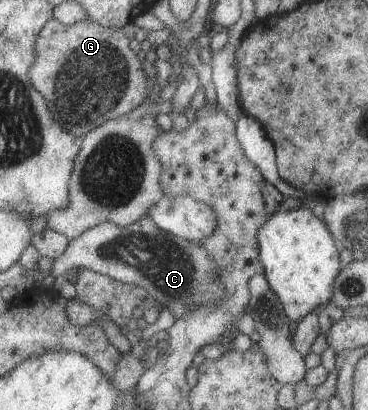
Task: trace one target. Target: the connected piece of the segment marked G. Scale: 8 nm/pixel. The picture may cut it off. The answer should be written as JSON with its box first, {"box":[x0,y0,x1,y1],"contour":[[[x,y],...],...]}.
{"box":[32,17,148,137],"contour":[[[55,17],[47,23],[37,39],[36,65],[32,67],[32,83],[48,99],[48,107],[58,123],[69,132],[86,137],[104,122],[120,118],[136,109],[148,98],[148,75],[140,65],[141,54],[134,53],[123,29],[105,28],[92,20],[68,25]]]}

